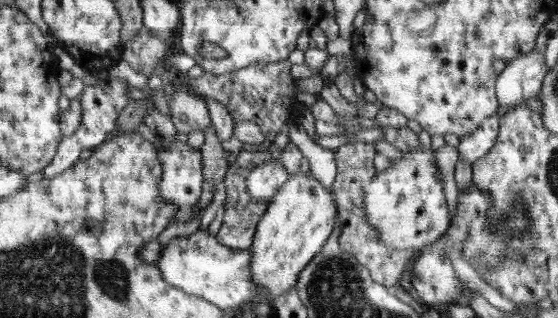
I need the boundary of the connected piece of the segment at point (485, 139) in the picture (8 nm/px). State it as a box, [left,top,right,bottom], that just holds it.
[458,108,504,164]

